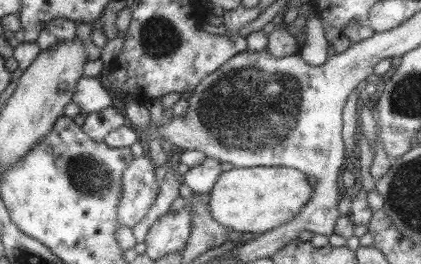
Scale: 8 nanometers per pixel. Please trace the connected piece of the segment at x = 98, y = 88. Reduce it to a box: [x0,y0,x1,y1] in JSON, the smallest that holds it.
[71,75,112,116]

